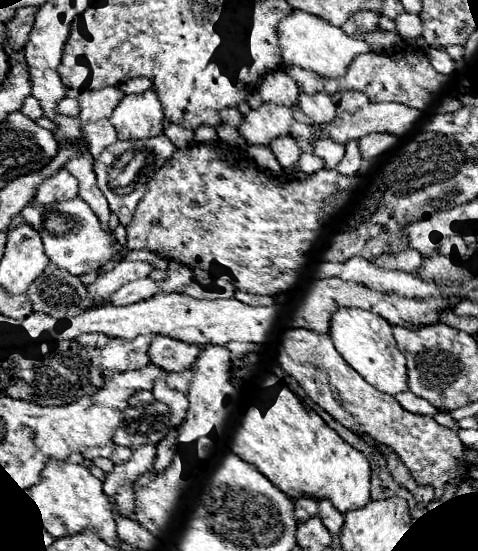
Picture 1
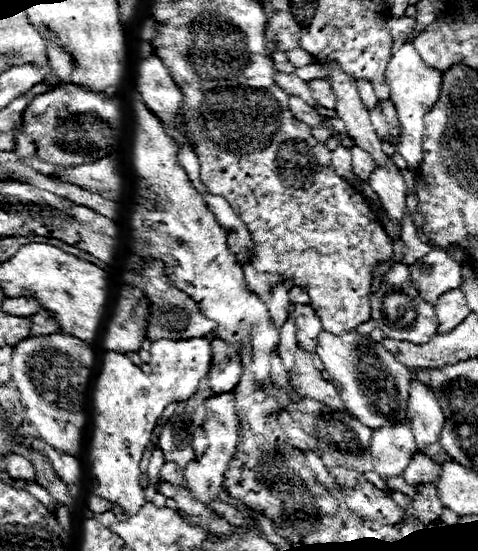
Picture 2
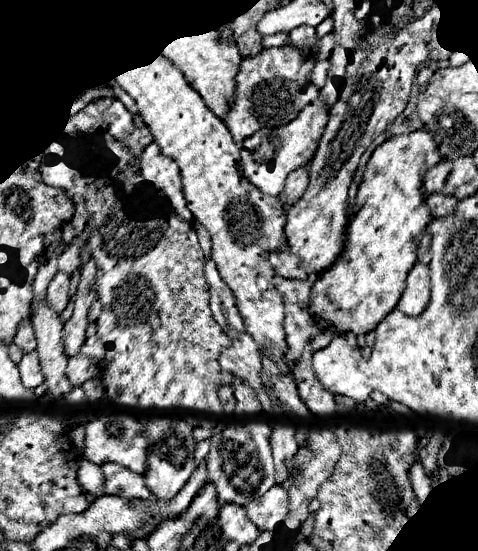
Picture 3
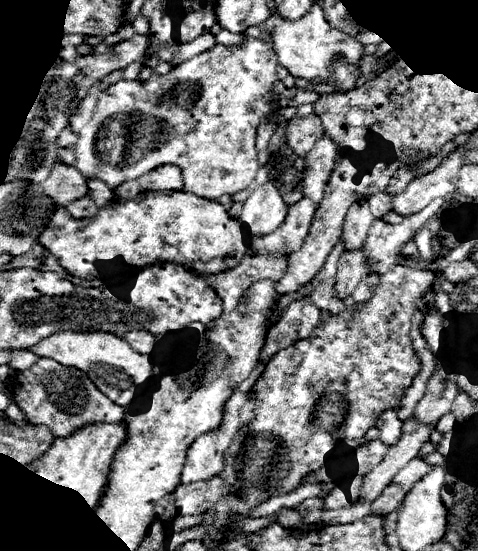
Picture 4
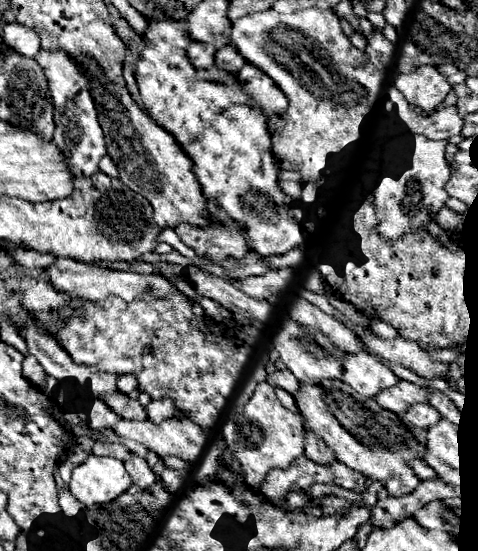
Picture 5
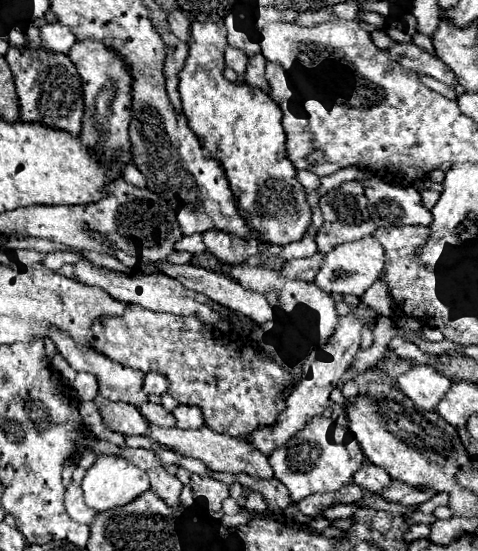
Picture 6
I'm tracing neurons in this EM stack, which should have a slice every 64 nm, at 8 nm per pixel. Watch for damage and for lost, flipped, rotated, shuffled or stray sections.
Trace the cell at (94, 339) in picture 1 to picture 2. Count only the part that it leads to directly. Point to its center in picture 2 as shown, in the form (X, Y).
(339, 439)

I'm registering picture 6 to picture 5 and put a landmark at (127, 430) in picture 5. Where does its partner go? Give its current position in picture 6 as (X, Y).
(149, 433)

